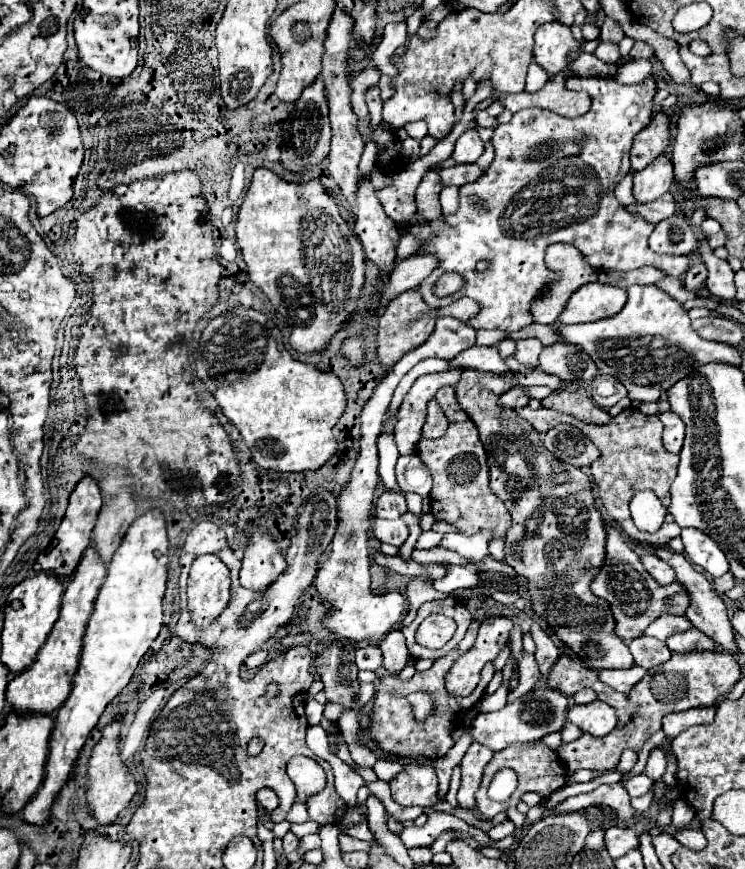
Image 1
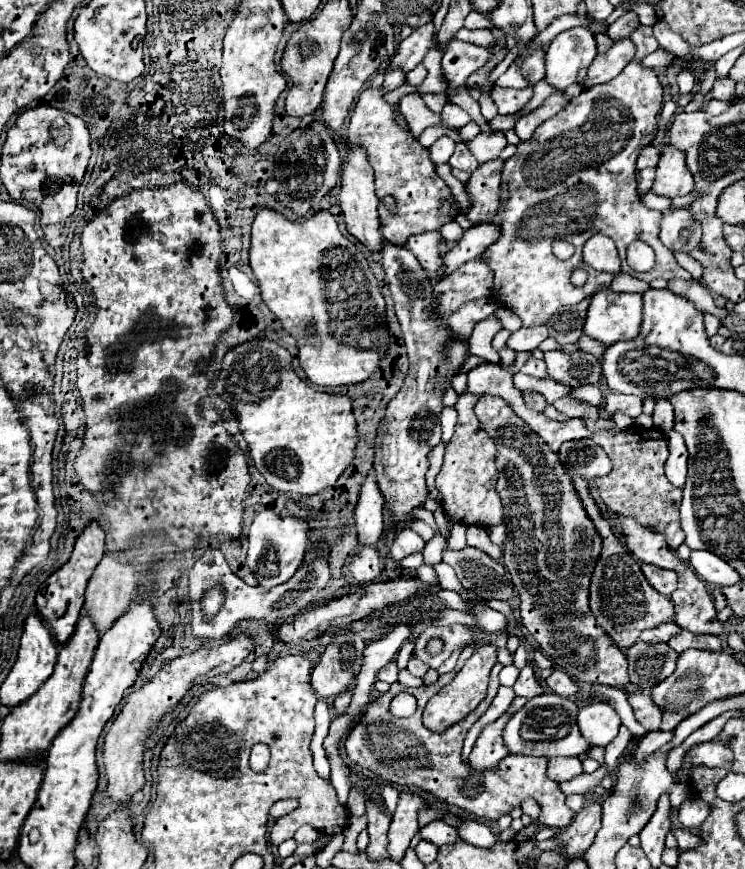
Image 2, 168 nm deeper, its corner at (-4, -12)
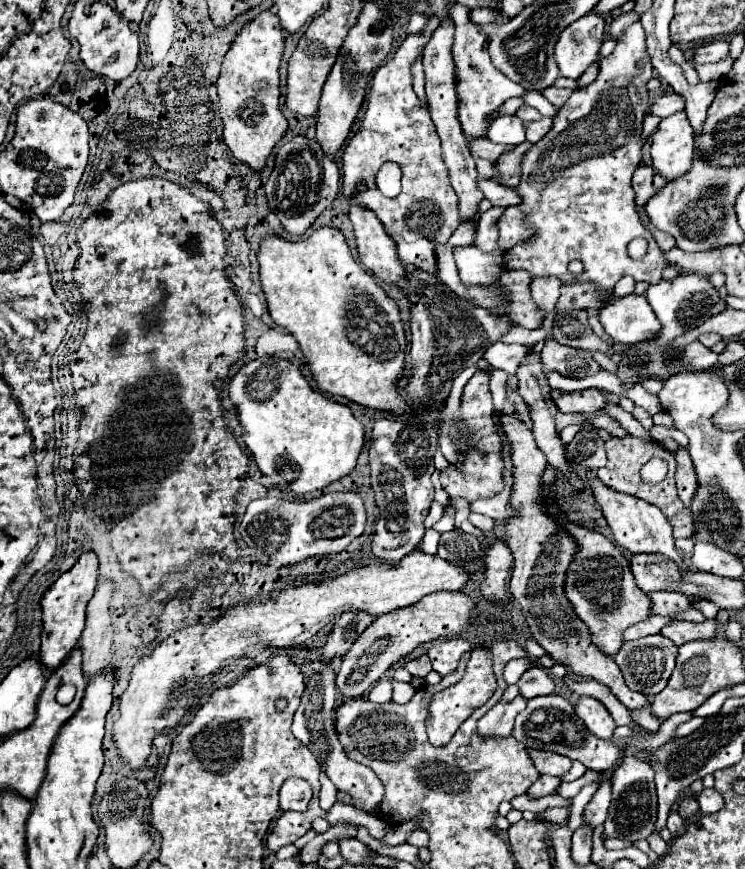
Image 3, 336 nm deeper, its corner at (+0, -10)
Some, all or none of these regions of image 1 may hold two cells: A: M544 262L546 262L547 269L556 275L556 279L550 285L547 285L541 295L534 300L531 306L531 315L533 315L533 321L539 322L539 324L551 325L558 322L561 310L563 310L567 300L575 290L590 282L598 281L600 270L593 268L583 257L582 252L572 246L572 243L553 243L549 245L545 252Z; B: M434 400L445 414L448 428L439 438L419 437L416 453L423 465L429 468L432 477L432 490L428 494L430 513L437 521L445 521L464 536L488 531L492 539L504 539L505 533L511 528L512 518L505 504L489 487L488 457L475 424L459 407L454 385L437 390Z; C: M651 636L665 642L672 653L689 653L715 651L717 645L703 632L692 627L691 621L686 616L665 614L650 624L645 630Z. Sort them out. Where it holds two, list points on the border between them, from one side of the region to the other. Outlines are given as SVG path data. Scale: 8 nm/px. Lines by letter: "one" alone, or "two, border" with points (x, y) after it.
A: one
B: one
C: two, border (692, 627), (678, 633), (673, 633), (665, 642)

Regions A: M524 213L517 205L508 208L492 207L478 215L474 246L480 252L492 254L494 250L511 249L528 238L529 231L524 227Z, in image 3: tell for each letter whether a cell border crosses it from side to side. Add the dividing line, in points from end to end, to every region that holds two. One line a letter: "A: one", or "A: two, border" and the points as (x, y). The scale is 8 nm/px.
A: two, border (506, 209), (498, 216), (493, 225), (496, 235), (495, 244), (498, 248)

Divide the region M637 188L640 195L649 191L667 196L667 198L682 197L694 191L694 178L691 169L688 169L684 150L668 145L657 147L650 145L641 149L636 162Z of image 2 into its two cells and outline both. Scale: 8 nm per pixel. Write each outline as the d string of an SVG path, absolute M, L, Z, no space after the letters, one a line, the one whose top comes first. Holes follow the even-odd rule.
M650 145L641 149L636 162L637 188L640 195L652 191L659 157L660 149L656 146Z
M668 145L659 147L660 157L652 191L667 198L682 197L694 191L694 178L688 169L684 150Z

